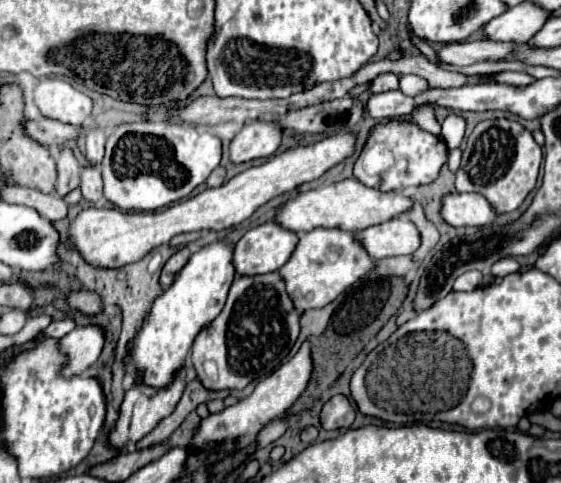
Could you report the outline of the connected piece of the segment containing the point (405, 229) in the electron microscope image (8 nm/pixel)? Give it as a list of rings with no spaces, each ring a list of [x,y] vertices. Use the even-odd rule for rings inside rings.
[[[395,216],[387,222],[363,228],[355,232],[355,240],[367,250],[367,254],[375,260],[399,254],[411,254],[419,248],[419,232],[413,222],[405,216]]]

